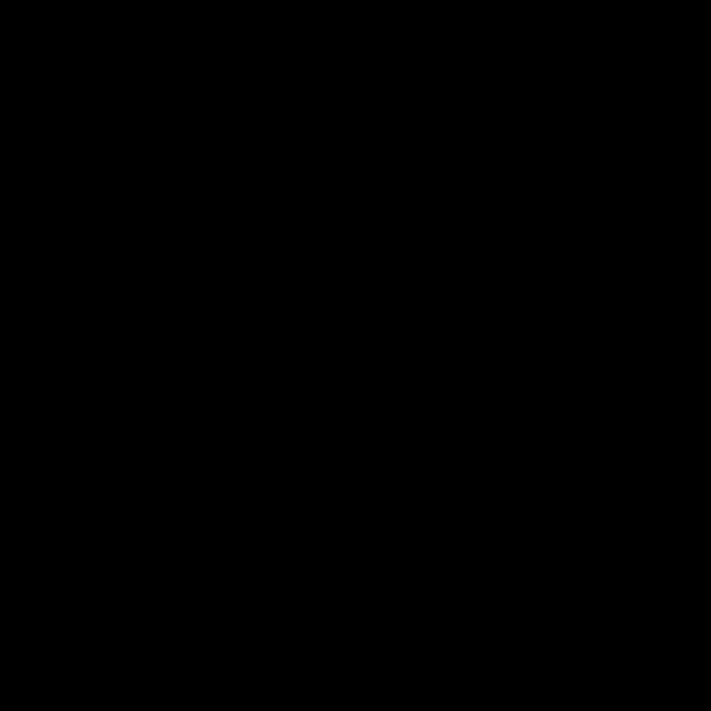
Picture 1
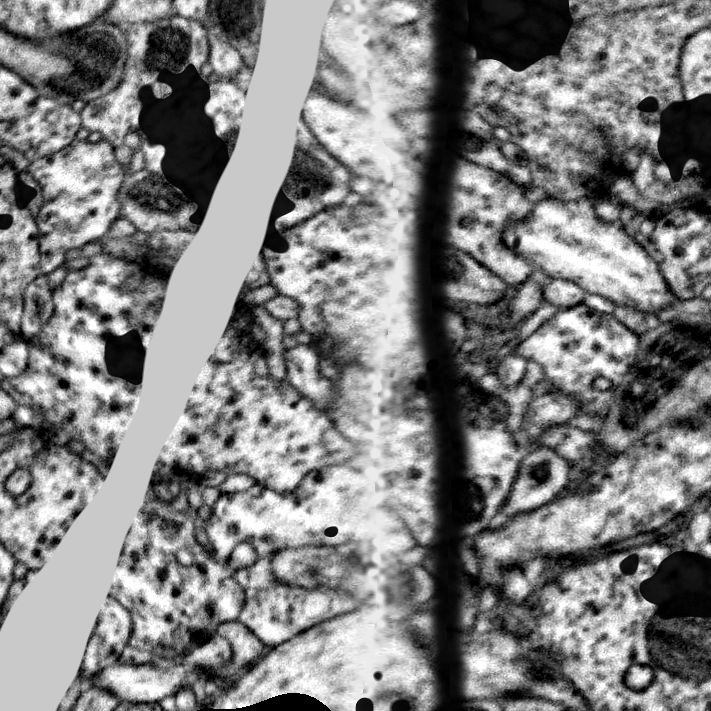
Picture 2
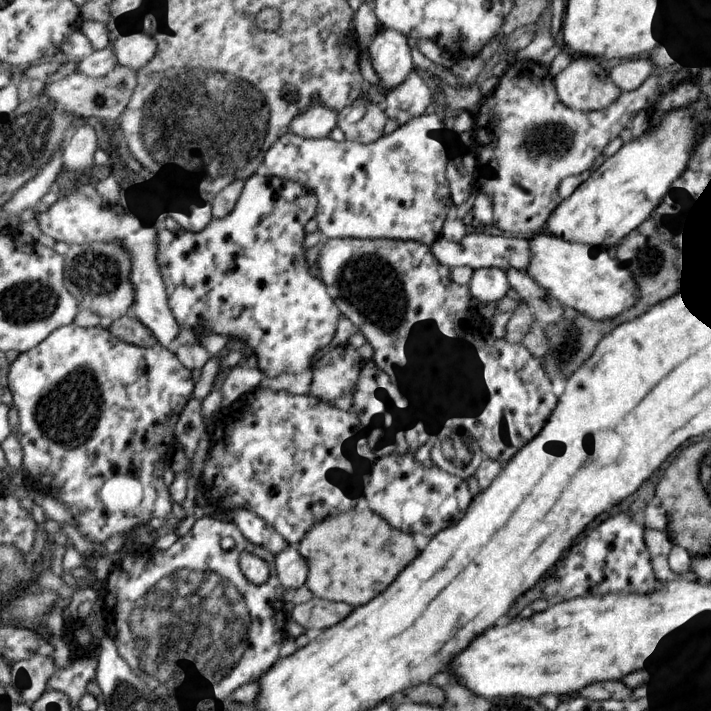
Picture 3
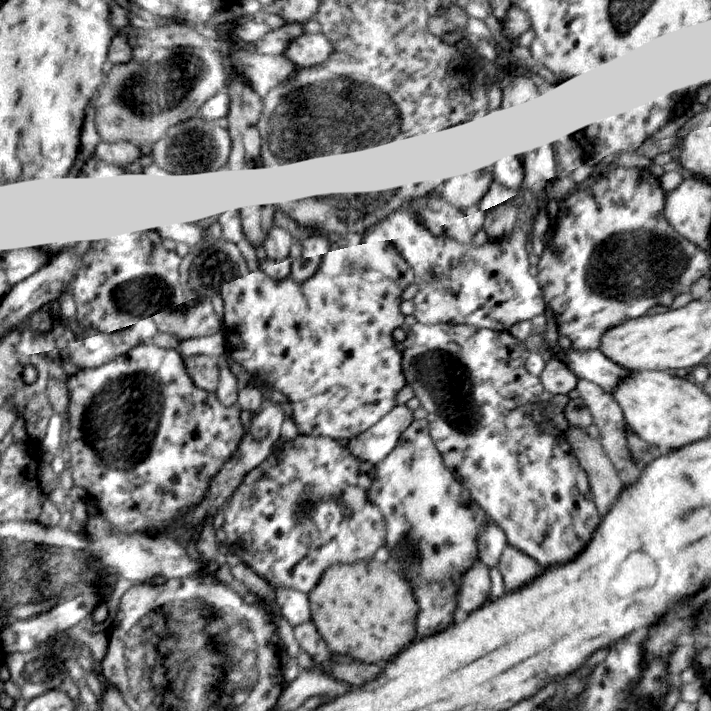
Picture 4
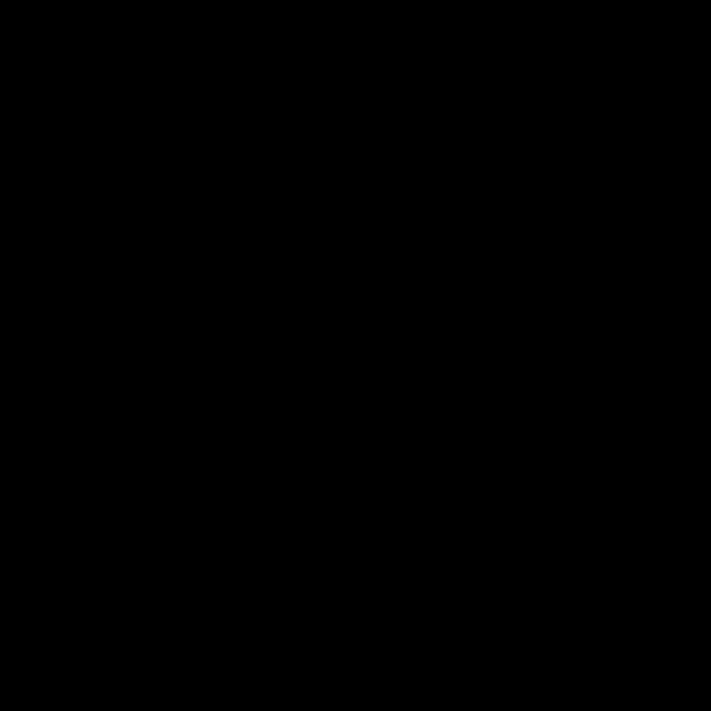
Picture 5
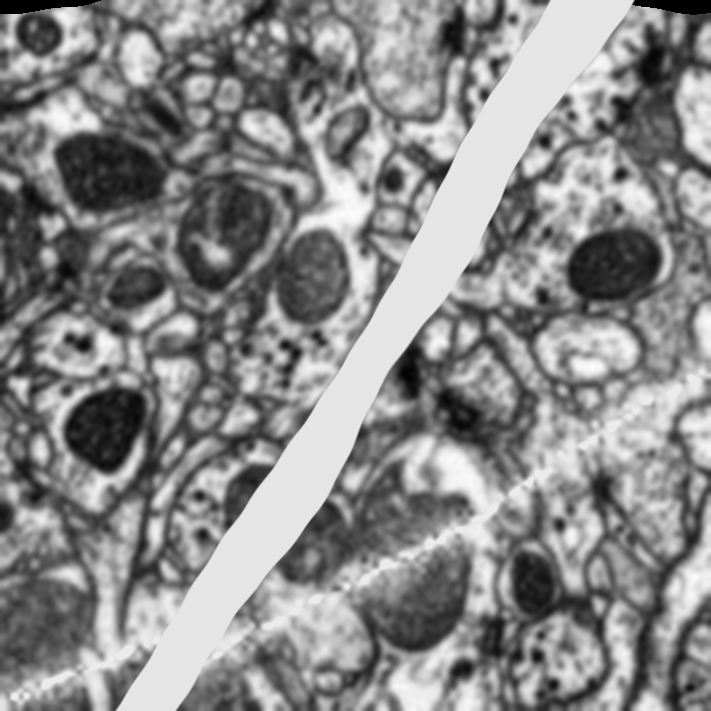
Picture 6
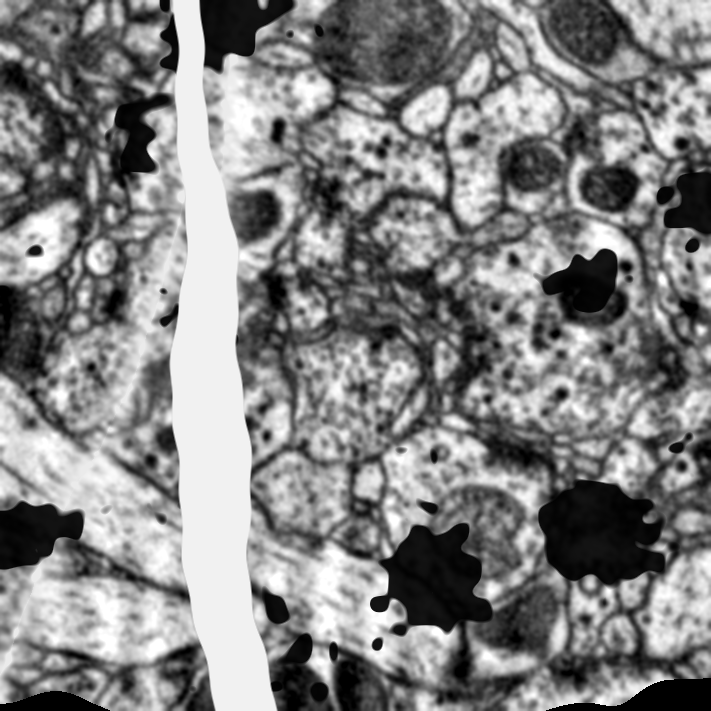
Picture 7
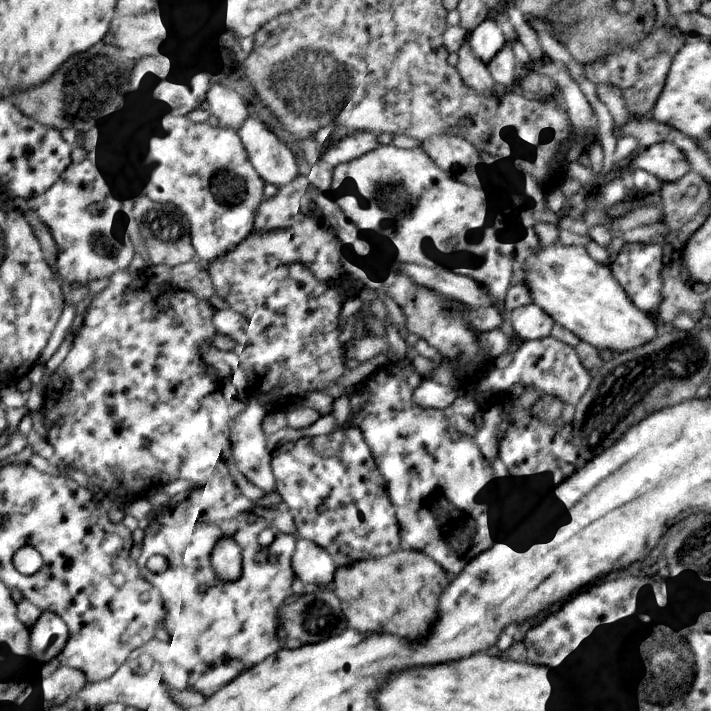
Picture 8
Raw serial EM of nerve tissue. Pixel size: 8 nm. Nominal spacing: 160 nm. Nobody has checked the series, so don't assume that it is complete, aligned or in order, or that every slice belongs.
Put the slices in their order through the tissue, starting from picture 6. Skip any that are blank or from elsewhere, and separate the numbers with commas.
6, 4, 3, 7, 8, 2

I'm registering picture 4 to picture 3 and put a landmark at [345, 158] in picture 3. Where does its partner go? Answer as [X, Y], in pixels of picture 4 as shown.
[445, 245]

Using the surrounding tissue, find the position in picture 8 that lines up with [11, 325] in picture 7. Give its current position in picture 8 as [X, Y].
[619, 396]

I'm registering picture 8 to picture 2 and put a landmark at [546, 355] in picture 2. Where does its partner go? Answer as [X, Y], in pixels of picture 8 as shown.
[524, 382]

